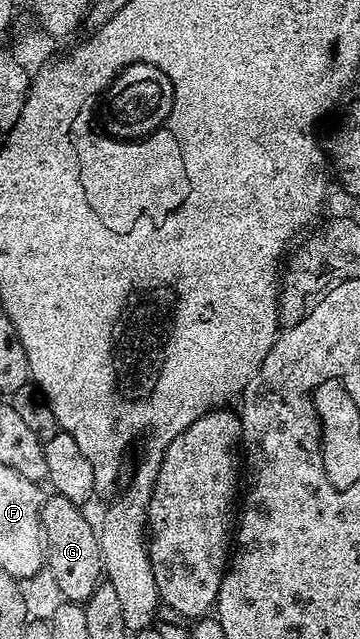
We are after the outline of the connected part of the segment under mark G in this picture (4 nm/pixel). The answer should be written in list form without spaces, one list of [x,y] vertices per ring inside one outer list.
[[[51,493],[44,498],[43,508],[39,514],[39,525],[43,528],[43,541],[45,544],[45,567],[53,573],[57,585],[61,589],[64,600],[69,603],[84,604],[89,597],[93,597],[93,589],[104,578],[103,558],[99,548],[99,537],[93,523],[83,516],[84,508],[80,504],[69,501],[69,497]]]

